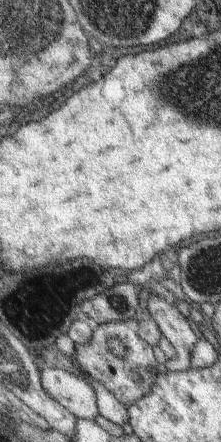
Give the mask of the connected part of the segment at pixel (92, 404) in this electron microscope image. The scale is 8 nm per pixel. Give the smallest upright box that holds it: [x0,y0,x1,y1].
[42,366,99,420]

